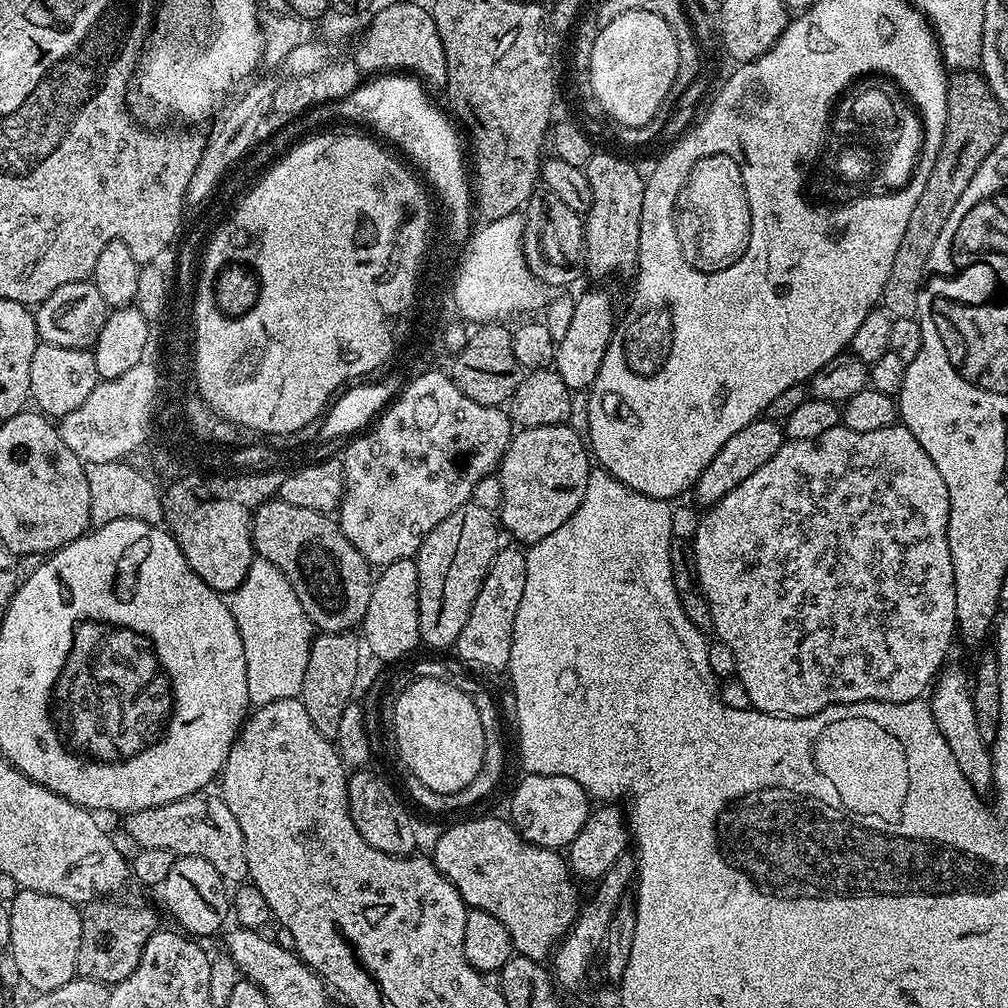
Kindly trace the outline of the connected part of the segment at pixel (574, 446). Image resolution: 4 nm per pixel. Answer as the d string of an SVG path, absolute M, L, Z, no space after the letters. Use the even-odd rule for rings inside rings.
M571 423L521 428L513 435L506 454L500 460L500 506L498 520L503 531L513 536L520 546L542 542L546 534L554 534L578 506L586 494L590 471L590 448L585 437L571 428Z

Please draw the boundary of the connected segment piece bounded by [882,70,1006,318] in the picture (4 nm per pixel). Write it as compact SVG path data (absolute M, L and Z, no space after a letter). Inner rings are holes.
M956 70L949 75L942 150L938 150L934 166L927 169L923 177L926 187L910 213L910 222L906 222L906 234L902 234L898 254L894 254L894 266L890 266L890 278L886 278L882 297L883 311L902 318L916 316L920 290L926 279L926 262L930 258L930 250L934 250L934 241L938 239L942 226L946 226L946 218L950 218L954 202L958 202L958 198L962 198L962 190L970 186L970 178L974 178L978 166L982 166L990 150L998 146L1006 130L1004 120L1006 113L998 106L990 86L979 71Z

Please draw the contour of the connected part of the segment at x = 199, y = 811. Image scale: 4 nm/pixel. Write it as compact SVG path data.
M215 791L186 794L186 798L178 798L162 806L127 813L123 820L122 831L133 839L137 849L153 848L170 851L175 857L206 858L206 862L210 862L210 866L214 866L229 885L248 880L242 830L238 830L238 822L234 822L234 814L230 814L230 806L226 806L224 797Z

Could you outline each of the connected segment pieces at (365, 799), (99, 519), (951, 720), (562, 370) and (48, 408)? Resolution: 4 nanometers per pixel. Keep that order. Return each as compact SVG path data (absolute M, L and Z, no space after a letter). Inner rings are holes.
M356 770L348 777L348 813L362 838L391 856L411 856L417 851L416 832L400 796L380 776L369 770Z
M124 460L85 463L86 482L90 482L90 518L92 524L99 526L115 520L137 520L157 526L166 520L161 500L162 492L157 481L139 472L134 465Z
M945 667L937 675L930 692L930 720L940 739L950 746L950 754L958 762L958 770L970 782L970 786L981 798L993 791L994 766L989 741L982 738L978 731L978 718L974 718L973 689L970 676L960 668ZM937 728L937 729L936 729Z
M602 290L586 292L575 301L573 321L570 322L562 342L557 344L556 371L569 389L573 392L584 392L592 386L598 370L601 369L602 358L611 345L615 333L614 306L609 294Z
M37 343L34 359L30 362L28 395L31 403L43 415L49 418L59 418L70 414L70 410L78 410L78 406L82 406L86 398L90 398L90 390L94 390L100 381L96 363L89 349Z

